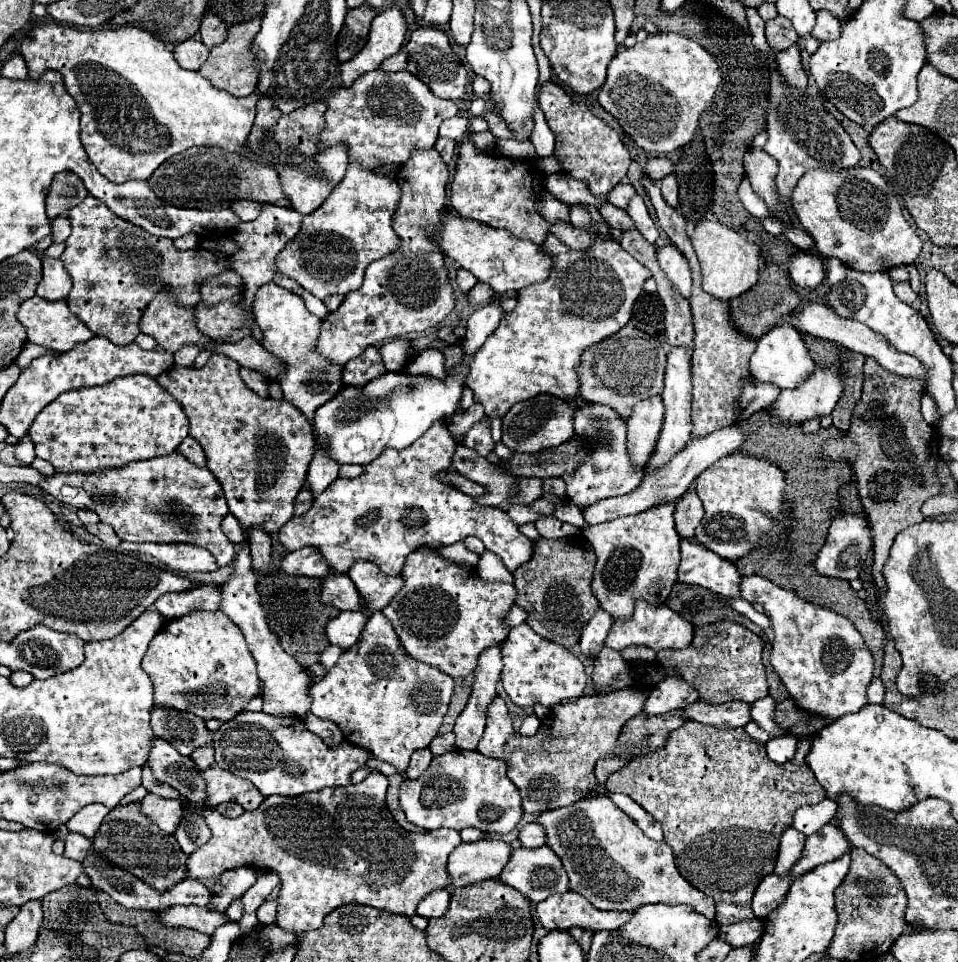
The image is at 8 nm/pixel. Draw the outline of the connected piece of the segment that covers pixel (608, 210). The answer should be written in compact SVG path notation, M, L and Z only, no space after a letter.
M603 203L603 205L599 207L599 213L601 213L601 217L607 221L607 225L613 227L613 229L617 229L617 231L625 231L625 229L633 227L631 217L629 217L625 211L621 211L619 207L611 205L611 203Z

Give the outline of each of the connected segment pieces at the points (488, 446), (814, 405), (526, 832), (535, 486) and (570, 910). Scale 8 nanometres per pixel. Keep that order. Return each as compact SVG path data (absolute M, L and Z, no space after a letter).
M483 417L481 421L477 421L477 423L467 431L467 435L465 435L465 439L463 439L463 445L475 449L475 451L477 451L479 455L483 455L483 457L487 457L487 455L493 451L495 443L493 443L493 439L491 439L489 417Z
M815 363L813 375L809 375L809 379L805 379L805 383L801 383L801 387L795 387L793 391L781 391L779 399L767 409L785 423L803 423L813 417L829 415L833 411L835 403L839 401L841 393L843 393L841 375L837 375L837 371L833 371L833 367L817 367L817 363Z
M537 821L527 823L519 831L519 841L523 847L541 847L541 845L545 845L545 829L541 829L541 823L537 823Z
M519 479L519 497L513 499L513 503L533 503L541 497L541 479Z
M573 891L551 895L545 901L535 905L537 917L541 925L551 929L571 929L581 927L589 931L601 929L619 929L623 923L631 919L631 911L601 911L595 909L583 895Z

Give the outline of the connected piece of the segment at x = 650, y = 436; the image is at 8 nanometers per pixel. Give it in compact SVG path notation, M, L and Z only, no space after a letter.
M653 395L649 399L643 399L633 407L633 415L627 419L627 445L633 465L645 467L657 435L661 431L665 407L661 403L661 395Z

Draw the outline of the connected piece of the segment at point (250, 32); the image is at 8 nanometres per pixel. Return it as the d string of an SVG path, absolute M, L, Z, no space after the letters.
M253 17L251 21L233 25L227 29L227 37L223 43L219 43L217 47L211 47L207 61L201 65L199 73L217 89L227 91L233 97L247 97L255 91L257 87L257 69L253 65L253 53L251 53L251 39L257 35L259 31L259 23L261 17Z

